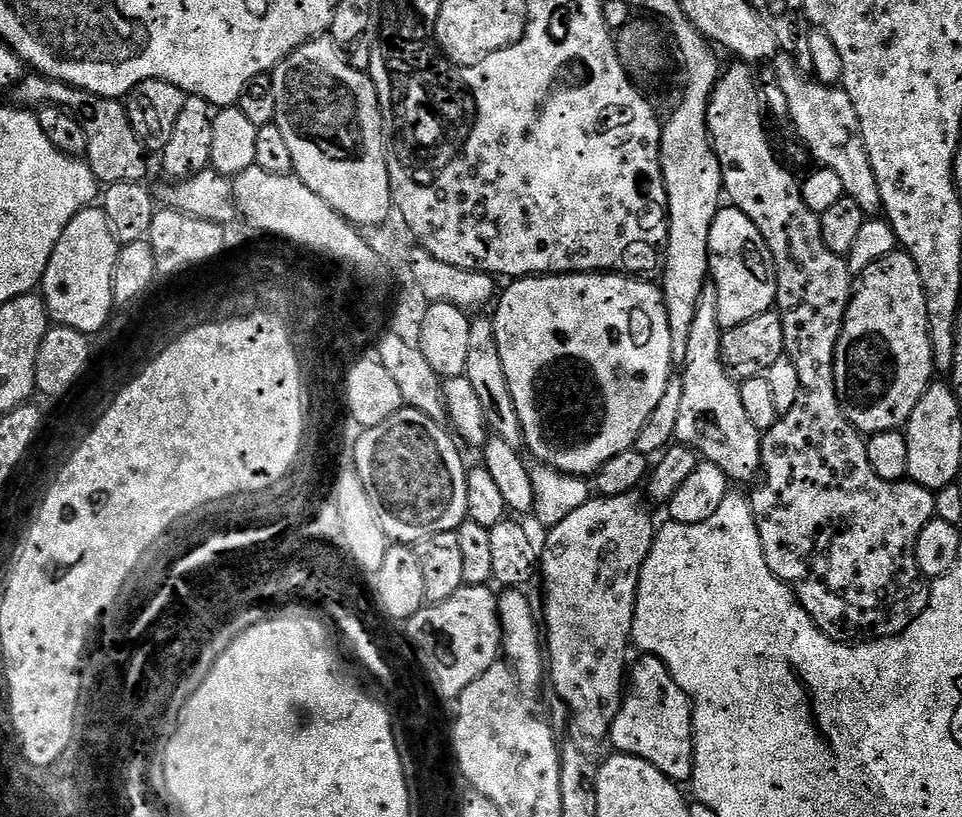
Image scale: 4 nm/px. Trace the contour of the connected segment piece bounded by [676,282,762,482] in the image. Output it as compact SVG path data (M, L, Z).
M708 282L698 298L694 322L690 325L690 338L687 339L686 362L682 369L682 406L678 409L676 440L691 448L697 457L718 466L718 470L725 472L729 481L755 481L762 472L762 434L754 422L750 422L750 417L742 407L739 383L732 380L722 366L723 337L724 332L718 322L718 294L715 286Z

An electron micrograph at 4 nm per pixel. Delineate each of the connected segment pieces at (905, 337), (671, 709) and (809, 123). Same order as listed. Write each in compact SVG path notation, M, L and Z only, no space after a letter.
M897 250L859 273L838 350L834 382L846 418L862 434L894 432L907 425L918 398L933 383L932 347L928 333L926 294L914 258Z
M647 654L639 658L627 673L624 700L612 723L610 744L617 753L650 762L667 780L687 785L692 779L692 700L659 658Z
M784 58L780 68L780 84L784 87L788 112L801 142L808 147L809 154L821 169L828 168L838 174L844 195L854 198L854 202L862 206L865 217L875 217L882 209L882 194L878 194L878 178L874 178L874 166L870 166L870 158L864 149L858 114L854 102L850 102L850 94L846 94L843 87L821 84L802 74L791 59Z

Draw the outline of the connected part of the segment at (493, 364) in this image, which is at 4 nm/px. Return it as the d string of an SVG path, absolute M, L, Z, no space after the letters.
M484 314L477 315L470 326L470 338L468 339L466 370L463 376L474 386L478 394L479 403L488 423L488 431L493 437L506 446L520 450L524 448L524 435L522 424L518 422L518 412L514 410L514 398L510 398L510 382L506 382L506 369L502 366L502 354L498 354L498 338L496 326L491 319Z

